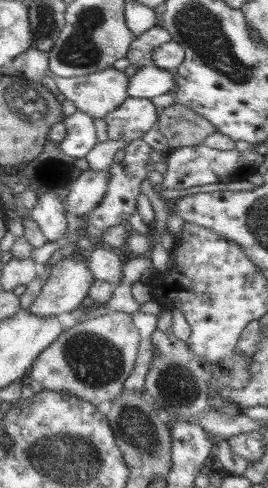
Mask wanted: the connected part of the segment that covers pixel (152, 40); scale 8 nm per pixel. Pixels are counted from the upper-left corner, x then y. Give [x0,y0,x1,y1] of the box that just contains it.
[128,25,171,67]

